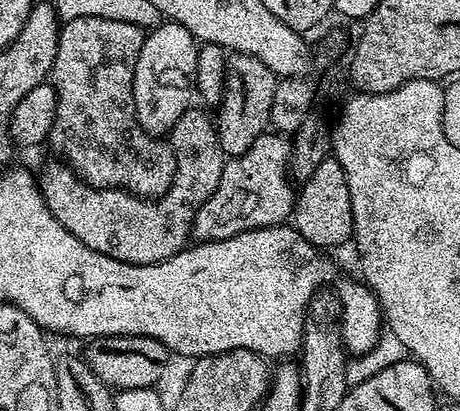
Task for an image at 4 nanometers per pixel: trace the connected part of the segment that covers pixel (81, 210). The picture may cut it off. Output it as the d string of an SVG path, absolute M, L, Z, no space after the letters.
M203 108L186 110L173 124L169 141L175 147L177 172L169 192L160 198L139 198L127 188L91 186L75 175L62 161L54 160L43 171L38 171L39 191L53 216L81 244L125 264L148 266L172 258L188 245L191 225L205 200L213 196L225 155L219 143L216 123Z

